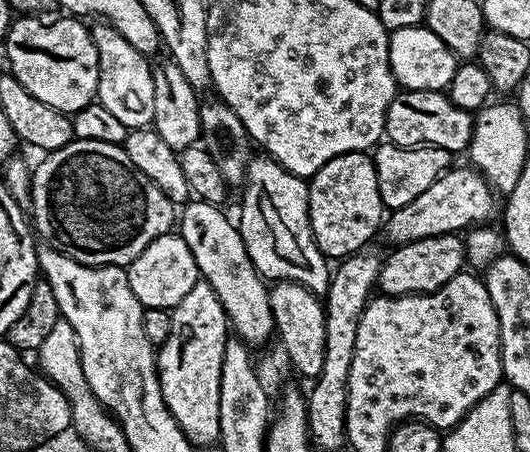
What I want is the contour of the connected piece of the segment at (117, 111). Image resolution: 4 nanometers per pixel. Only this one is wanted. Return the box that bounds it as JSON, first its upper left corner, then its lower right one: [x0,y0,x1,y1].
[90,22,154,130]

